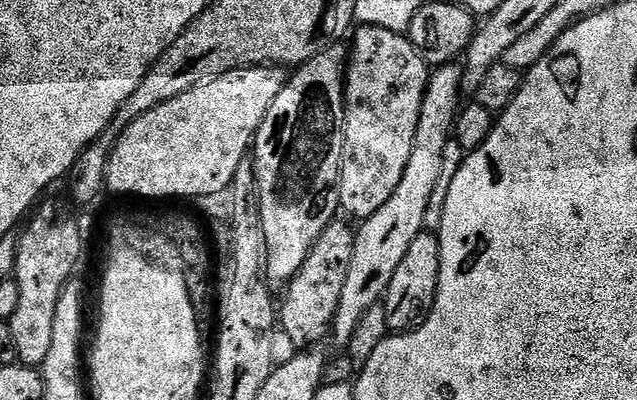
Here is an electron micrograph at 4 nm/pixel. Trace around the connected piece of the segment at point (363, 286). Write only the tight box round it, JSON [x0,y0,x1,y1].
[332,65,464,349]

